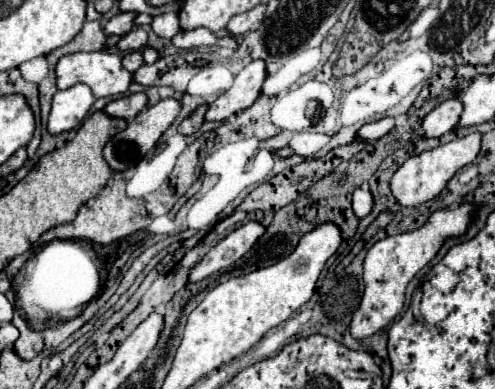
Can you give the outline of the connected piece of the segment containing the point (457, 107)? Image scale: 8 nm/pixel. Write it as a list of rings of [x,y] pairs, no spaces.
[[[448,98],[440,106],[436,106],[432,112],[428,112],[422,120],[424,138],[438,138],[450,130],[456,128],[460,120],[462,104],[458,98]]]

